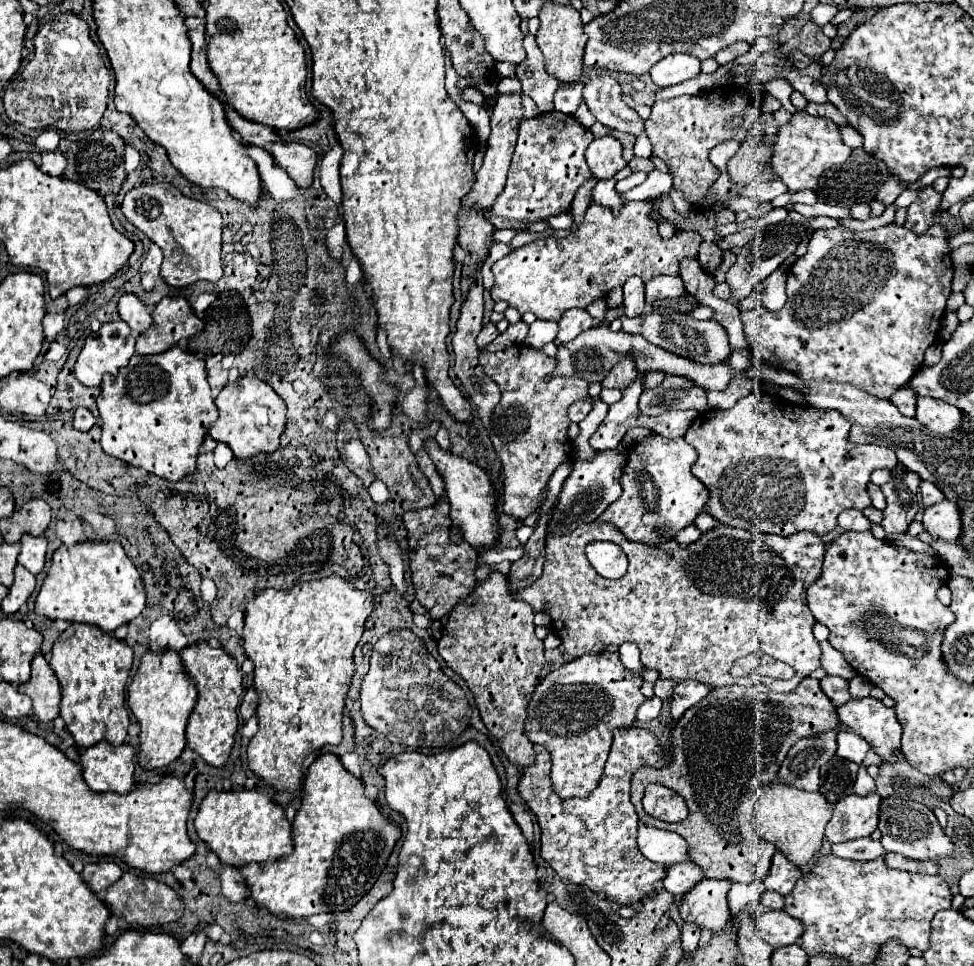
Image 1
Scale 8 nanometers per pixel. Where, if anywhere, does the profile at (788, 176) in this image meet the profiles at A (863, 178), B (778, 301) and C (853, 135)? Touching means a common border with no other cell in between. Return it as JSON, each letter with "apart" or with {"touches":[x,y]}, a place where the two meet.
{"A":{"touches":[842,163]},"B":"apart","C":{"touches":[843,140]}}

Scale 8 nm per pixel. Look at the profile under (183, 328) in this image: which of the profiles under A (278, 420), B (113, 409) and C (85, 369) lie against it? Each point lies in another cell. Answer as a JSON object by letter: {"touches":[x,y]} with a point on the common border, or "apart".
{"A":"apart","B":{"touches":[155,353]},"C":{"touches":[135,343]}}

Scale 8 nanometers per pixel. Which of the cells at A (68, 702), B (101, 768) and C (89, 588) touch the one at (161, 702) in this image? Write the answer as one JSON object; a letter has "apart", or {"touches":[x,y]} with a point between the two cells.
{"A":{"touches":[126,695]},"B":{"touches":[136,756]},"C":"apart"}

